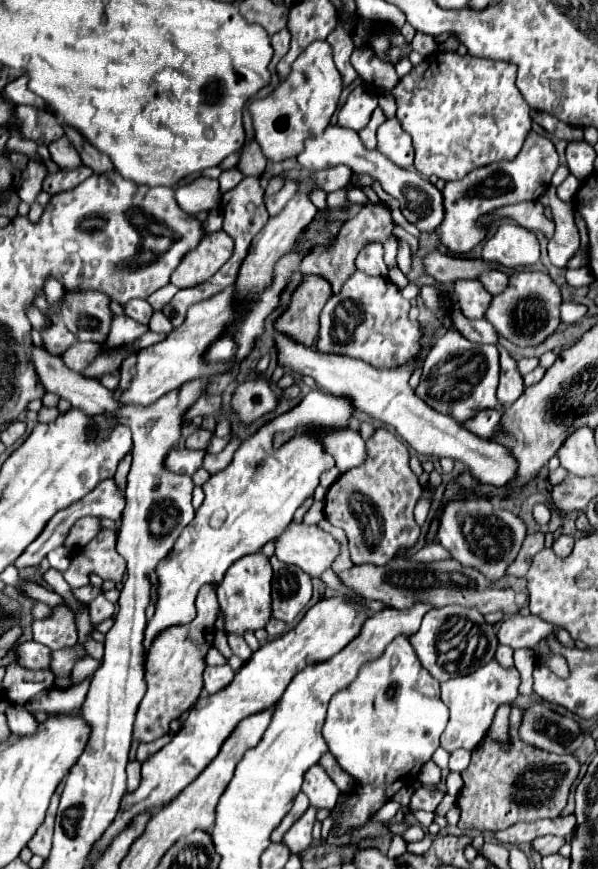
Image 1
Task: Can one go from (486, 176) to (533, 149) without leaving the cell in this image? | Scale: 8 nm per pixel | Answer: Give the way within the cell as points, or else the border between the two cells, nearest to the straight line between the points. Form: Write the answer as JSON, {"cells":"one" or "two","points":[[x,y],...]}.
{"cells":"one","points":[[509,168]]}

